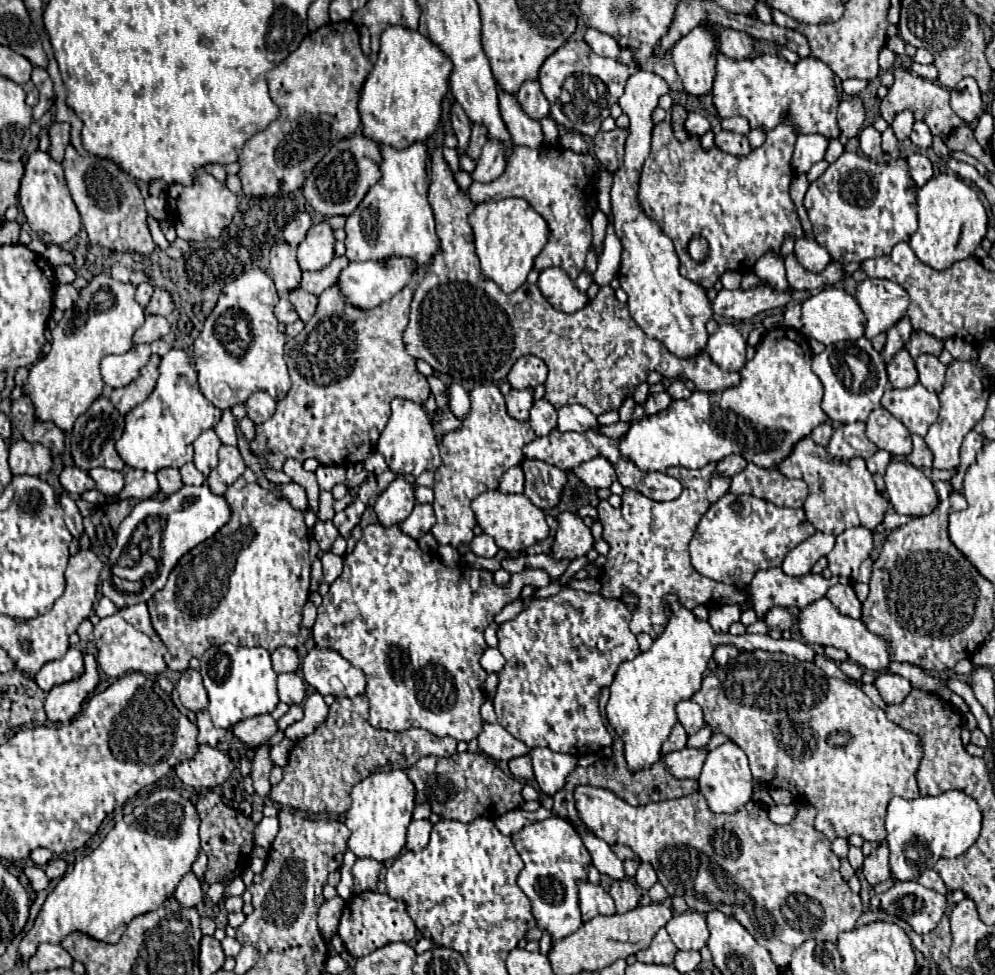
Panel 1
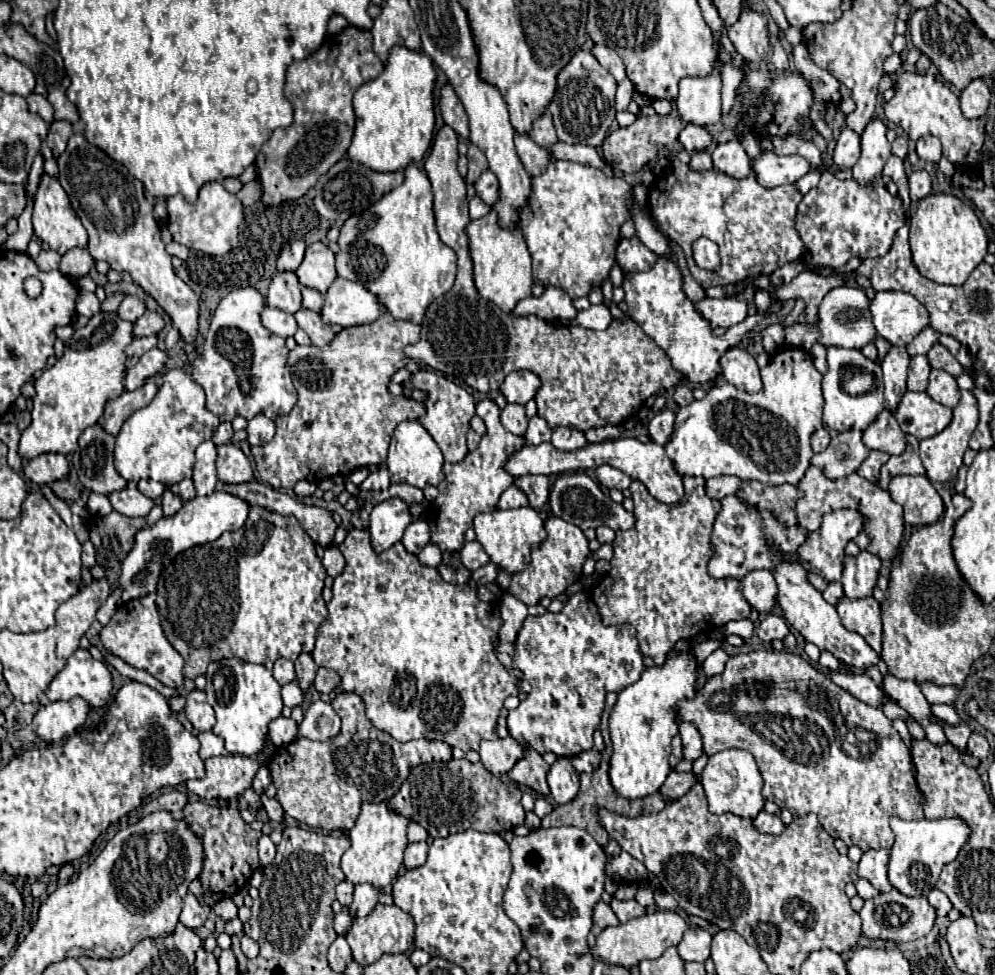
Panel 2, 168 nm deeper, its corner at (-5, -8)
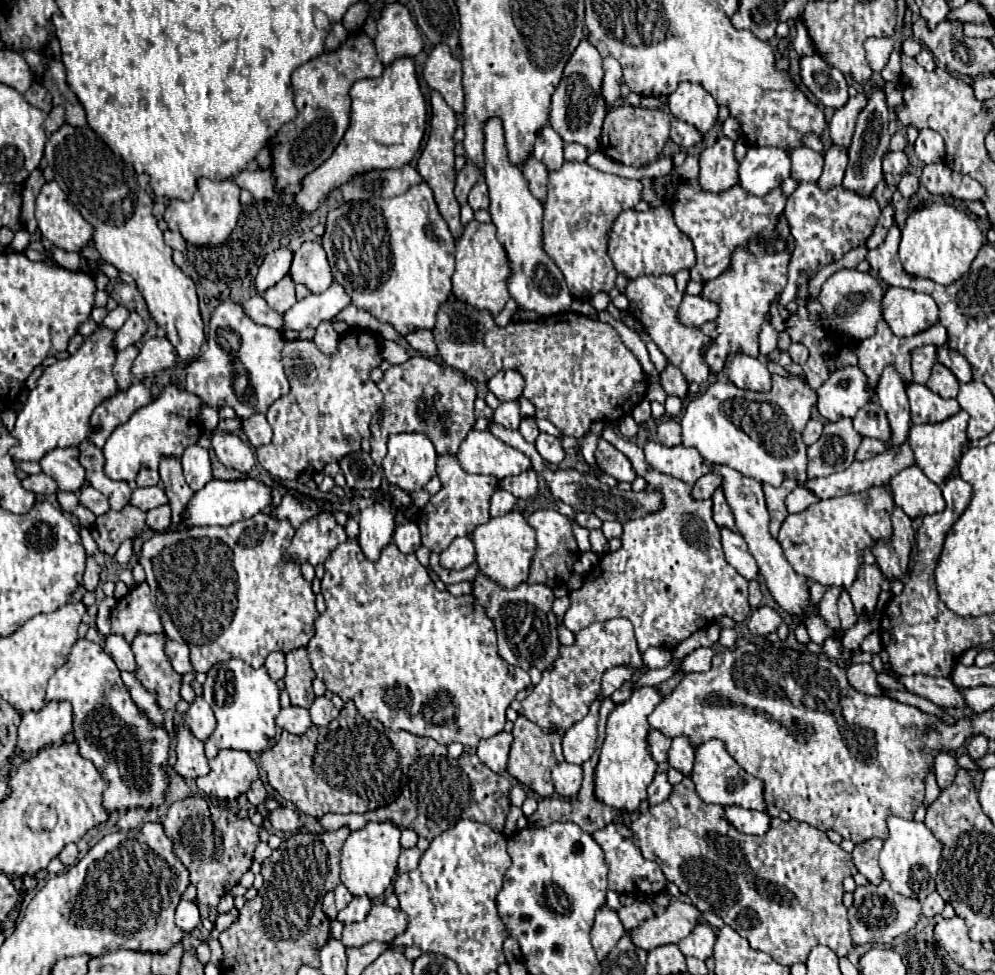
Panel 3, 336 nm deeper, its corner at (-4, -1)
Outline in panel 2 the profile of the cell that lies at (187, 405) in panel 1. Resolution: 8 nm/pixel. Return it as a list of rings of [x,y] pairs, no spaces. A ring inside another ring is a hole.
[[[173,368],[163,374],[163,384],[153,402],[125,420],[115,444],[115,468],[125,480],[153,478],[173,486],[183,478],[191,478],[195,448],[203,440],[211,440],[217,426],[219,418],[205,408],[203,388],[181,368]]]

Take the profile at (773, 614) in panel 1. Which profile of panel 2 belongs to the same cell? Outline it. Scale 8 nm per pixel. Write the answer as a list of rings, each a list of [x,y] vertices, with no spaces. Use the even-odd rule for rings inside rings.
[[[767,614],[765,620],[759,624],[759,630],[757,630],[759,638],[763,642],[771,642],[775,638],[785,638],[789,634],[789,626],[787,622],[781,618],[781,616],[775,616],[775,614]]]

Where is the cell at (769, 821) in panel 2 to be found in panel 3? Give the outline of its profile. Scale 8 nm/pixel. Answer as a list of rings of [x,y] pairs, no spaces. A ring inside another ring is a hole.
[[[724,807],[724,819],[746,835],[764,835],[770,827],[770,817],[764,811],[750,811],[742,807]]]

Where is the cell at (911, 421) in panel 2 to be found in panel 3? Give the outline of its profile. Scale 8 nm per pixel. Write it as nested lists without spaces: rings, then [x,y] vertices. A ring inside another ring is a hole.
[[[910,383],[906,393],[910,399],[912,423],[940,423],[960,411],[956,399],[942,399],[920,383]]]

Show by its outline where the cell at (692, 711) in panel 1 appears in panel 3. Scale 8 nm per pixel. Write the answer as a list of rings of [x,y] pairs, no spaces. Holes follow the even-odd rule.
[[[676,737],[672,739],[672,747],[668,751],[668,765],[672,769],[678,769],[684,775],[692,773],[694,765],[694,747],[686,737]]]

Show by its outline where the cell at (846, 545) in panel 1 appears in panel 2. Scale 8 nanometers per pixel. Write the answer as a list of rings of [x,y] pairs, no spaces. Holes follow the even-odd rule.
[[[861,550],[857,556],[845,556],[845,566],[841,574],[843,590],[849,598],[865,598],[871,596],[881,560],[867,550]]]

